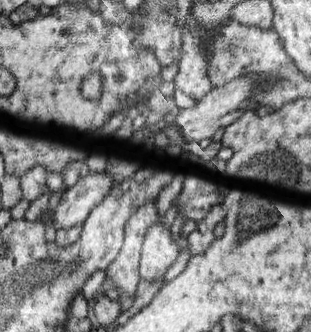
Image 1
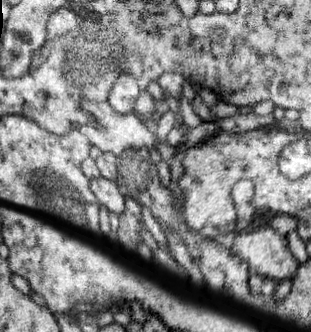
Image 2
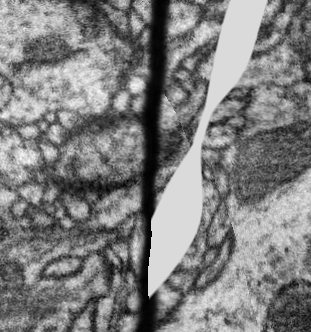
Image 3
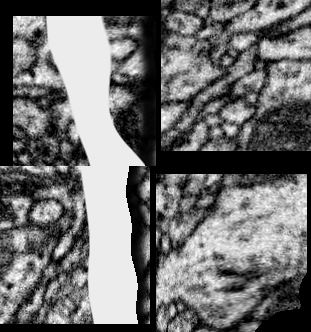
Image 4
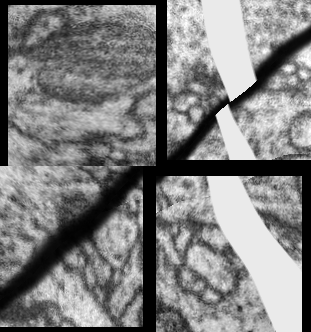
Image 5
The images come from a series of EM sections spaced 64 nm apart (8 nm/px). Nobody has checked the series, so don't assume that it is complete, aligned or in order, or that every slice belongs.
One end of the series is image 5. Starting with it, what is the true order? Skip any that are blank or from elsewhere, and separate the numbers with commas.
5, 2, 1, 3, 4

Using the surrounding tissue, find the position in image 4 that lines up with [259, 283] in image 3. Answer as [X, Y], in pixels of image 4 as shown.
[244, 278]

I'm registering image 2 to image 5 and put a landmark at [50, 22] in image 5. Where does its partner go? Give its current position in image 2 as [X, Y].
[59, 16]

